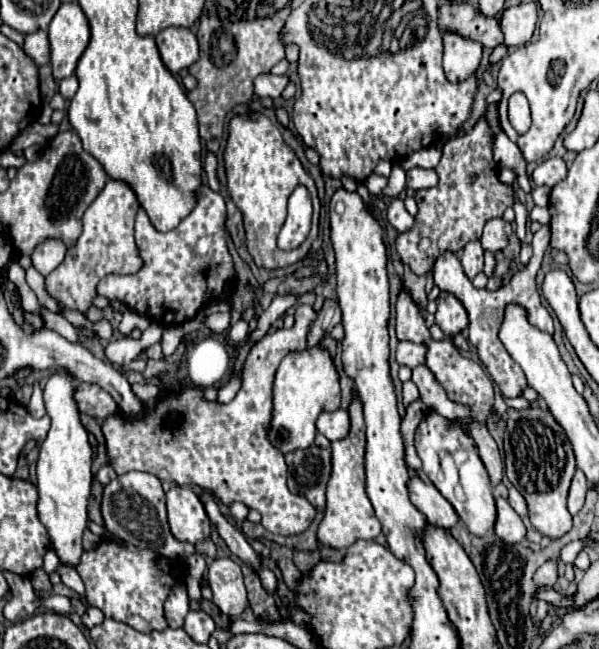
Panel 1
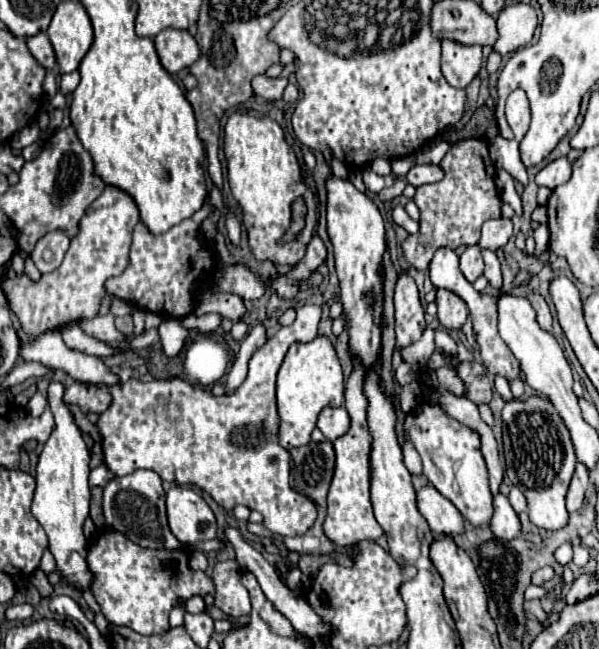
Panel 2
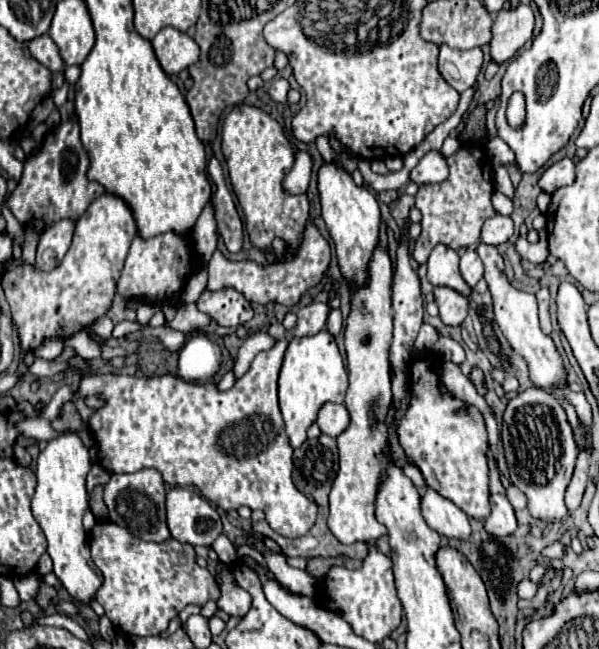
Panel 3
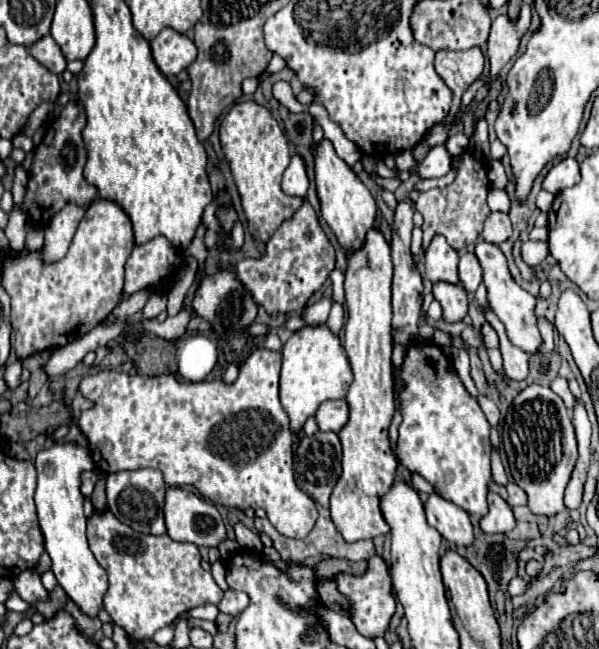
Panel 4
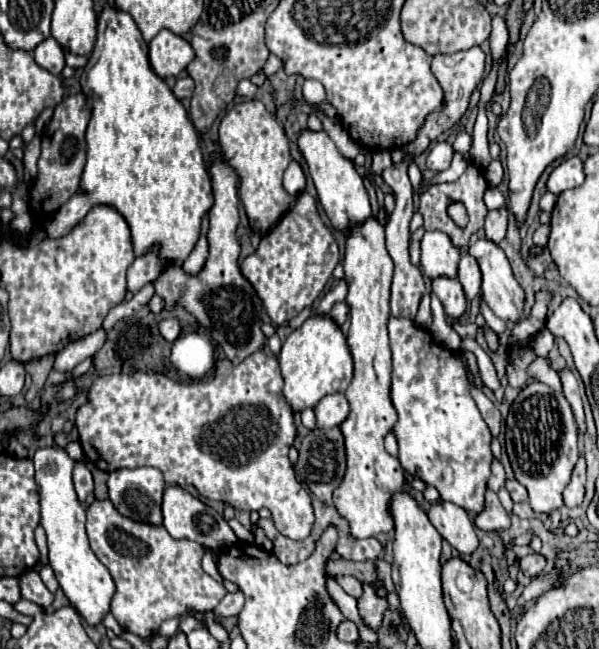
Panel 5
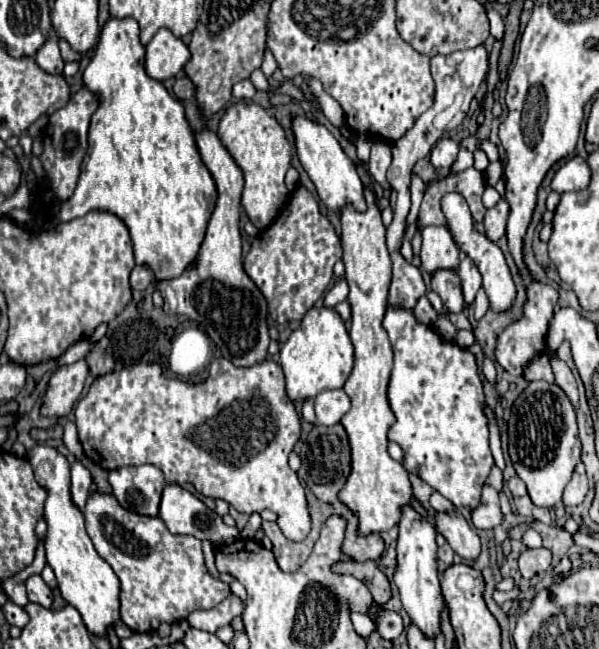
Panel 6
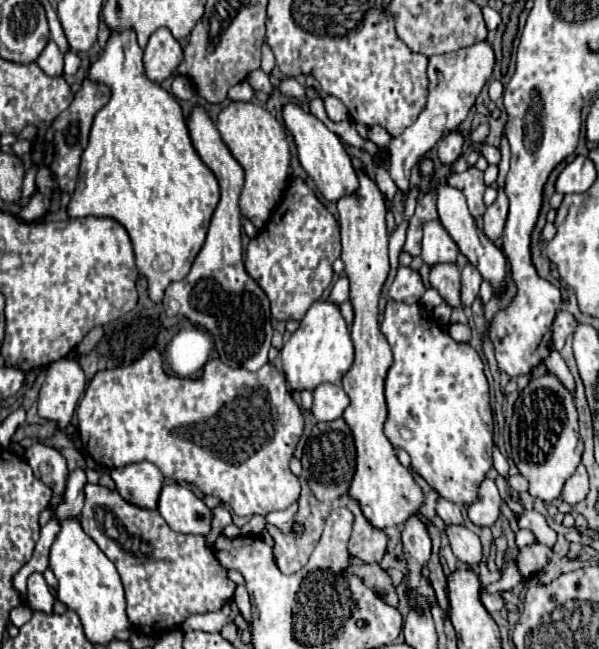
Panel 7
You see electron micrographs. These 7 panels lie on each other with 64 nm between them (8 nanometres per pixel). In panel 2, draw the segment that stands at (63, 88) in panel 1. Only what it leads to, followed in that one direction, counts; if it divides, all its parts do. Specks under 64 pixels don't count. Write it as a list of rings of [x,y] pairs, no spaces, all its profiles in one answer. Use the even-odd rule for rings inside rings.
[[[78,72],[64,74],[64,76],[62,76],[62,80],[60,80],[60,90],[62,90],[64,94],[72,94],[72,92],[76,90],[78,82],[80,82],[80,74],[78,74]]]

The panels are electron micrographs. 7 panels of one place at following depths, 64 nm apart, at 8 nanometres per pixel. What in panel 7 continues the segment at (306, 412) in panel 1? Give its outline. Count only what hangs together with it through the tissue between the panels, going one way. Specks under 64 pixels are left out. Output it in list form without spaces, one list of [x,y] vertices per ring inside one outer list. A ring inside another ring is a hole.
[[[328,300],[314,302],[300,322],[300,328],[288,338],[288,342],[280,350],[280,358],[286,382],[292,392],[314,390],[322,382],[338,384],[342,376],[350,370],[354,360],[354,344],[338,306]]]

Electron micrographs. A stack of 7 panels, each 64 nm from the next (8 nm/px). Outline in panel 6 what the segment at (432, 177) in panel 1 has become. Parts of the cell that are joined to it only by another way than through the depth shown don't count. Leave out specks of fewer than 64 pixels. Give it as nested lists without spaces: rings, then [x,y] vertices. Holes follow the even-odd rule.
[[[440,138],[430,152],[430,162],[434,168],[450,168],[460,146],[450,138]]]

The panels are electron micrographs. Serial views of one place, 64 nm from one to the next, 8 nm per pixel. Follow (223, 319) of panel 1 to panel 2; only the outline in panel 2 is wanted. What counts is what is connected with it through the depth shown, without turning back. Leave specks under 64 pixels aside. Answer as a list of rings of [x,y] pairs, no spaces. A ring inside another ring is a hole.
[[[190,314],[186,318],[180,320],[186,328],[196,328],[200,332],[214,332],[220,328],[220,322],[222,322],[222,316],[218,314],[204,314],[204,316],[196,316],[196,314]]]

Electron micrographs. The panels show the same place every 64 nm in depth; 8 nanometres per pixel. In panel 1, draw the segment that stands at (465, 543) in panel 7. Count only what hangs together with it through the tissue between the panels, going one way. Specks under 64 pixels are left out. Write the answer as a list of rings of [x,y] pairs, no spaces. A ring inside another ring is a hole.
[[[418,474],[410,476],[408,480],[408,496],[412,504],[426,516],[428,524],[440,526],[440,528],[452,528],[458,520],[456,510],[450,506],[450,502],[436,490],[434,484],[426,484],[418,478]]]

